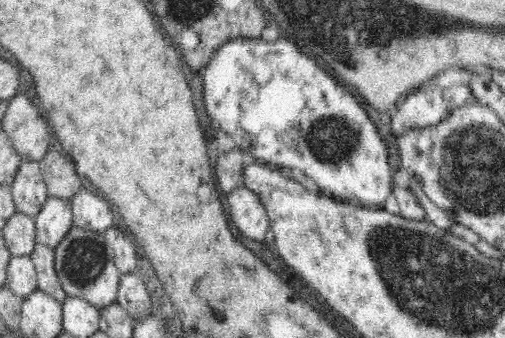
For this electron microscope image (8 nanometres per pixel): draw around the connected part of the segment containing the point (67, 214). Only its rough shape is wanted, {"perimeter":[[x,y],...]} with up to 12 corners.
{"perimeter":[[48,196],[36,239],[53,250],[72,227],[70,200]]}

